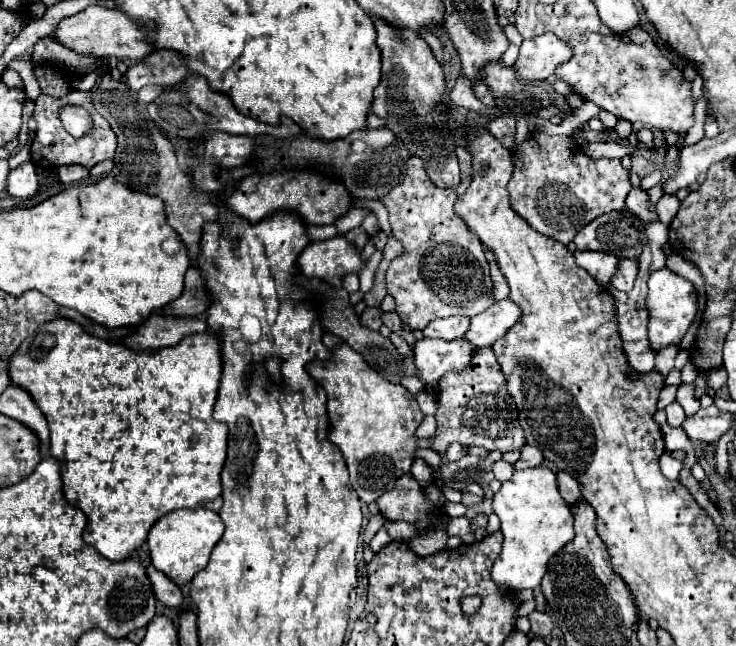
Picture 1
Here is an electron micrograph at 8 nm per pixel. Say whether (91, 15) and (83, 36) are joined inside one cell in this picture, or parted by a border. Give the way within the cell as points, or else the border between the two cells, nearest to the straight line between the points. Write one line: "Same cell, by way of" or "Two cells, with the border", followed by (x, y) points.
Same cell, by way of (89, 26)

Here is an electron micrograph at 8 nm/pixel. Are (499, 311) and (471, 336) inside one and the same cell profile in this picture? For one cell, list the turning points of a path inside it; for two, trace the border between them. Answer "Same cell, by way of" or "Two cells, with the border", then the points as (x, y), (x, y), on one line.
Same cell, by way of (498, 324)

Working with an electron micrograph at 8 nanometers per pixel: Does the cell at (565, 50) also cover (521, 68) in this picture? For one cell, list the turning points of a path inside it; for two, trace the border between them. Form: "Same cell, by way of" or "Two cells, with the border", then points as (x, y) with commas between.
Same cell, by way of (544, 53)

